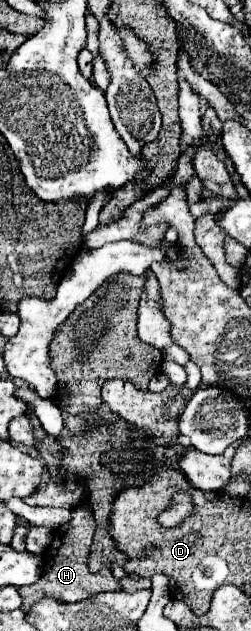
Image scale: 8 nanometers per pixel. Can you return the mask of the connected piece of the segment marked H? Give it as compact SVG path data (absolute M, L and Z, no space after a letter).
M75 508L71 512L71 522L53 530L53 542L47 548L47 552L43 554L45 556L45 570L41 574L41 580L37 580L37 584L19 588L19 594L23 596L23 606L21 606L23 612L29 612L31 606L43 598L55 598L61 602L81 602L81 600L87 600L99 592L123 590L119 580L113 578L113 572L97 572L97 574L89 572L87 560L91 554L95 528L97 528L97 524L93 520L93 512L85 510L85 508Z

